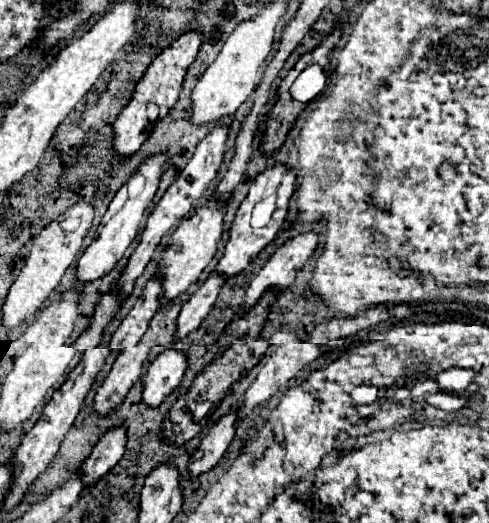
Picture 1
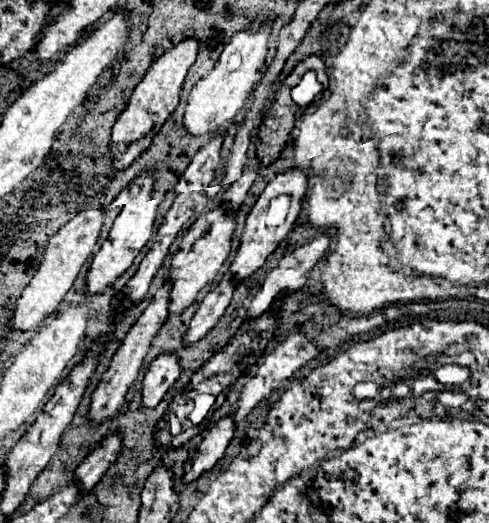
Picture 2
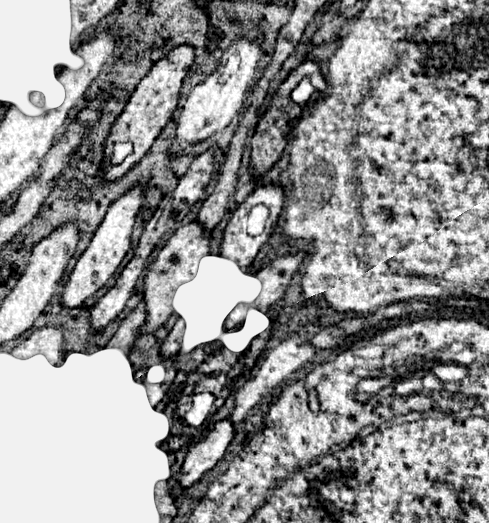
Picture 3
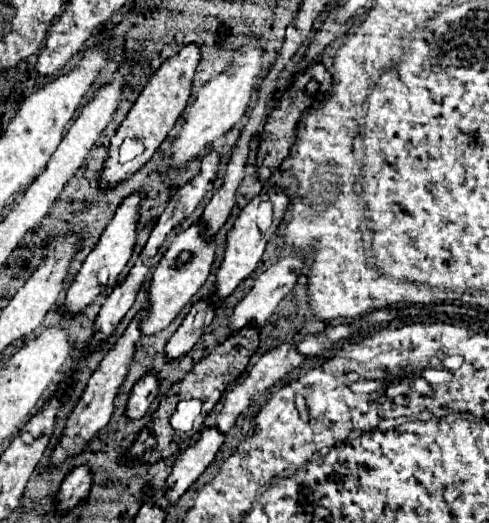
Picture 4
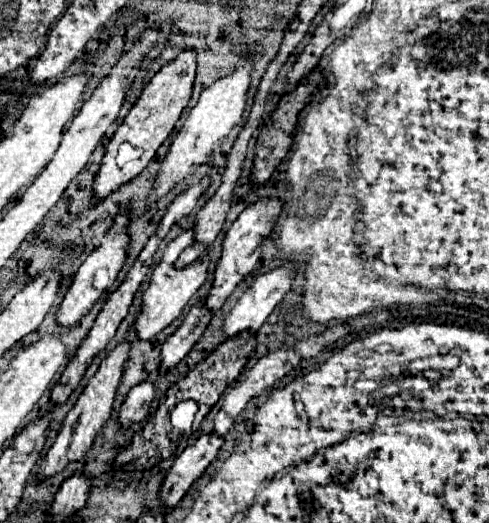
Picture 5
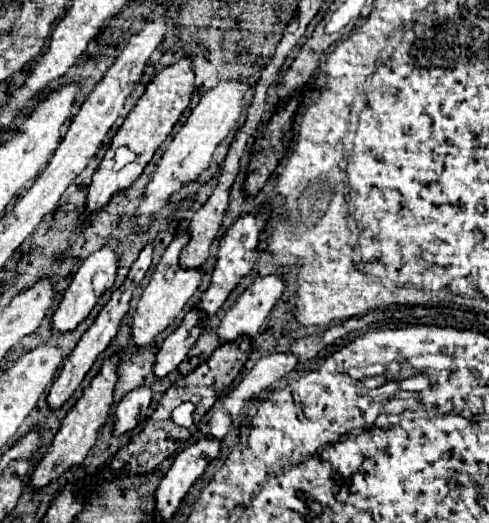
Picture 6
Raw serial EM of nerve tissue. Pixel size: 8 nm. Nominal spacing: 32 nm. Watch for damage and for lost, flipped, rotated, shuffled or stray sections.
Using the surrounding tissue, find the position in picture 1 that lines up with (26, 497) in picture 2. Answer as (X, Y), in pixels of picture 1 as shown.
(26, 500)

